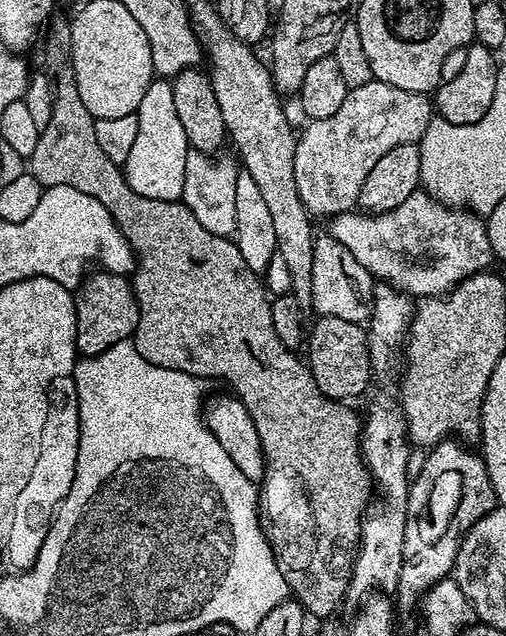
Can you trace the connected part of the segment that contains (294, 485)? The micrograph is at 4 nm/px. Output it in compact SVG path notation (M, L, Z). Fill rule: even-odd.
M57 17L44 30L46 46L42 49L41 65L54 90L52 119L41 130L40 143L36 143L36 151L28 158L28 171L43 187L76 187L76 191L84 191L84 195L92 195L92 199L104 203L124 239L128 239L139 268L138 274L136 269L132 277L140 311L132 340L141 355L161 365L200 371L204 368L202 349L210 352L209 376L230 384L229 392L244 403L260 434L267 468L266 478L260 482L260 517L273 560L278 562L278 572L284 575L293 600L309 616L311 613L321 619L333 618L338 604L346 601L346 586L354 574L354 559L362 540L362 518L376 489L362 456L363 418L356 410L349 409L349 404L325 397L320 387L316 387L307 362L280 343L276 327L272 327L271 298L263 278L244 263L244 255L240 255L231 238L212 235L181 200L148 199L128 187L125 172L100 148L94 126L96 118L84 107L84 99L80 99L72 63L71 18ZM198 257L202 257L202 301L194 299L196 293L184 291L184 275L198 265Z

